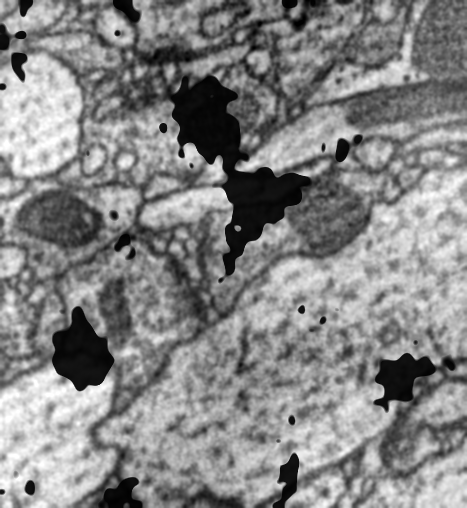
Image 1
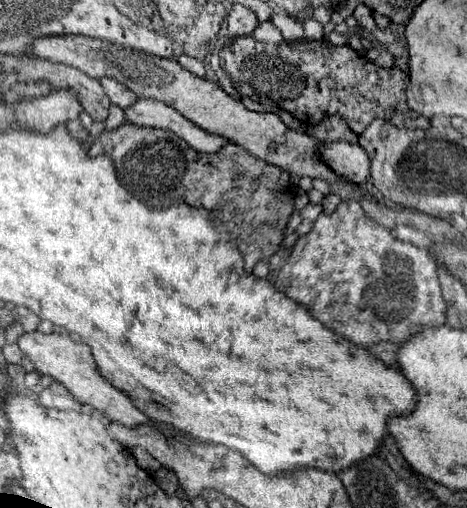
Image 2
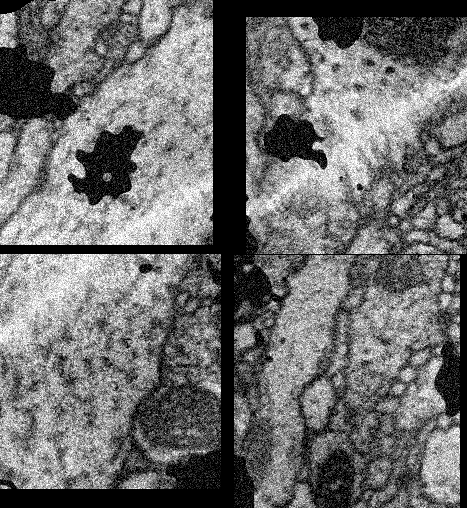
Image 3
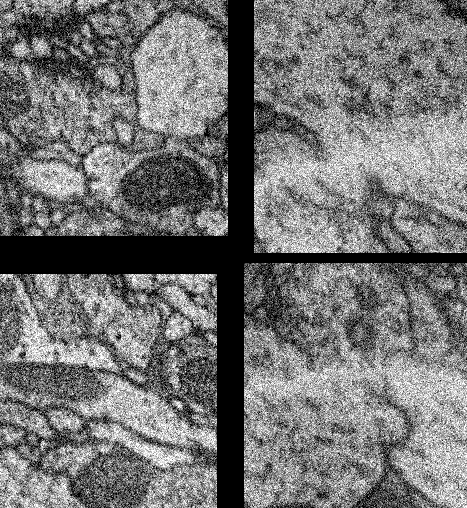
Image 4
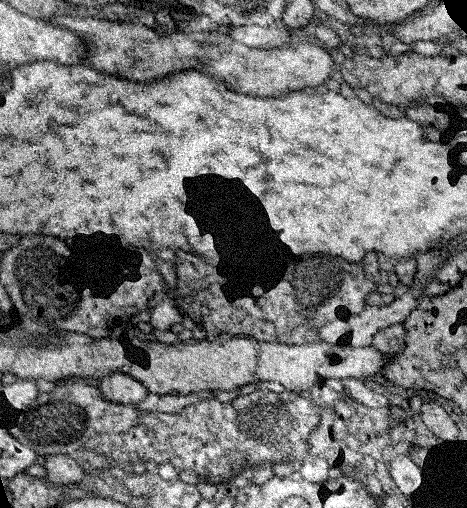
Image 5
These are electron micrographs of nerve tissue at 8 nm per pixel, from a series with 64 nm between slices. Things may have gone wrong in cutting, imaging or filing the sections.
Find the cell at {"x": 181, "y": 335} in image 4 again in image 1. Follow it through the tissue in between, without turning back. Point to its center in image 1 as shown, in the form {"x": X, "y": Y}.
{"x": 258, "y": 60}

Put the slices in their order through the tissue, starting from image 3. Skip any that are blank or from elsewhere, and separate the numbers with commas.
3, 5, 2, 4, 1

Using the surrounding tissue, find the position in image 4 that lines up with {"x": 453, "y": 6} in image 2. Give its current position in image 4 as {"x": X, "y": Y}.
{"x": 184, "y": 31}

